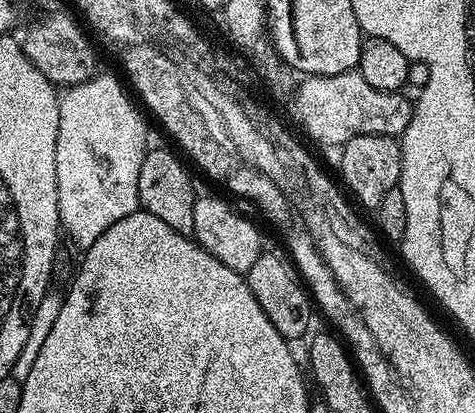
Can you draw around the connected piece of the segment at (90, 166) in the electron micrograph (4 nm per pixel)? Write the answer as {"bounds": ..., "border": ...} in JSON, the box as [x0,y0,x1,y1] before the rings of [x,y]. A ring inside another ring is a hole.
{"bounds":[56,72,150,248],"border":[[[100,72],[59,95],[56,183],[60,224],[80,248],[94,244],[110,224],[141,209],[138,172],[142,172],[142,160],[150,146],[148,130],[136,111],[137,103],[128,99],[129,91],[121,82]]]}

